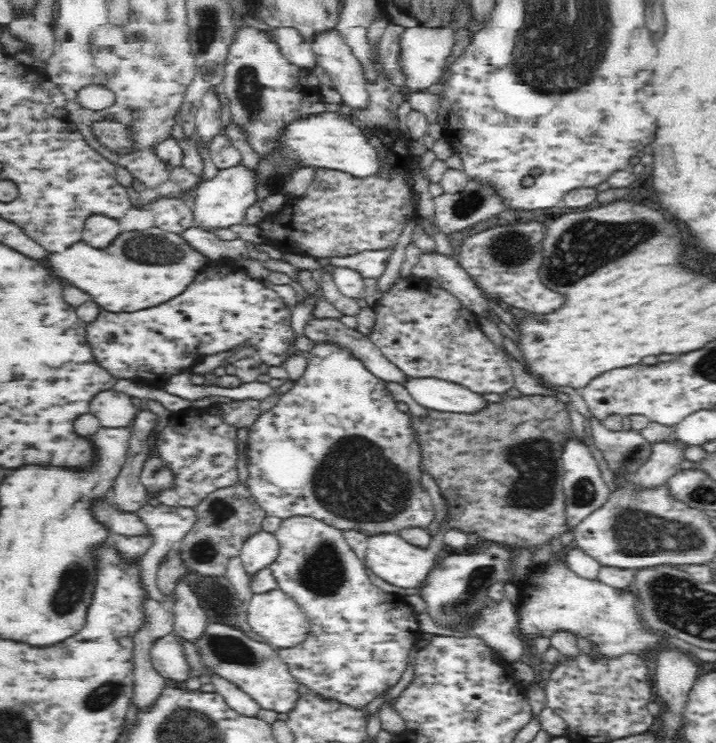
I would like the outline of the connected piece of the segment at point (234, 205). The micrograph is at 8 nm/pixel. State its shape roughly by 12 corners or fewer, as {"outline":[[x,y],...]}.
{"outline":[[241,166],[194,186],[192,223],[210,233],[243,224],[256,203]]}

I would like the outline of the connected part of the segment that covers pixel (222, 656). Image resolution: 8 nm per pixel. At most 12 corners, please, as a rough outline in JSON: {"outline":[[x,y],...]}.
{"outline":[[209,623],[200,656],[261,708],[290,713],[300,681],[281,650]]}

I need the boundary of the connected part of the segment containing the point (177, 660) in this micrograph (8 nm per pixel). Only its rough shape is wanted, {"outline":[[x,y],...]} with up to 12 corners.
{"outline":[[173,633],[151,650],[153,669],[178,686],[192,674]]}

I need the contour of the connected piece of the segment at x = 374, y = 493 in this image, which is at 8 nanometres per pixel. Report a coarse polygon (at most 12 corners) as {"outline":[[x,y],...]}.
{"outline":[[345,350],[246,427],[268,515],[432,521],[408,413]]}

